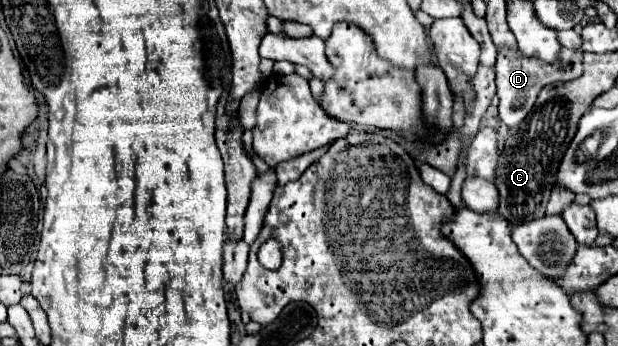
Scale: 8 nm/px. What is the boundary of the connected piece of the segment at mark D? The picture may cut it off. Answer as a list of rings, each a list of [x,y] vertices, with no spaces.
[[[502,49],[496,59],[496,95],[500,97],[500,119],[506,123],[510,129],[518,129],[518,125],[526,119],[528,111],[534,107],[536,97],[540,89],[548,83],[556,81],[570,81],[576,79],[582,73],[582,51],[572,51],[572,49],[562,49],[562,55],[554,63],[544,63],[538,59],[528,59],[522,57],[520,51],[512,49]]]

